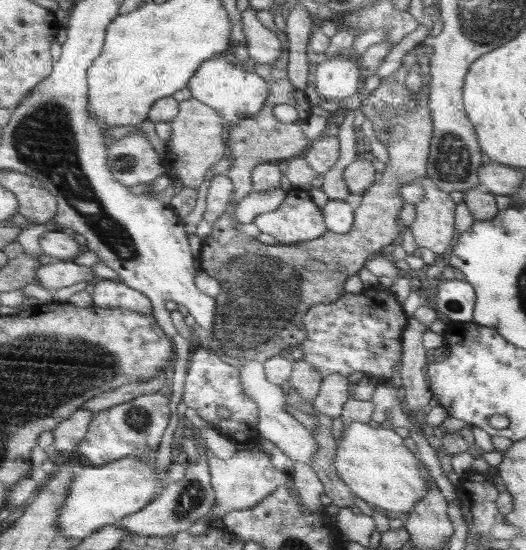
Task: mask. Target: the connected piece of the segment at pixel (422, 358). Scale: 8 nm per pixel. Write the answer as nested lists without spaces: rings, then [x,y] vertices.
[[[410,317],[402,335],[401,376],[406,390],[404,404],[407,413],[422,416],[432,399],[428,383],[425,381],[424,366],[429,363],[430,353],[423,347],[424,334],[429,327],[420,323],[416,317]]]

